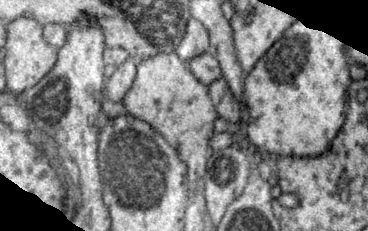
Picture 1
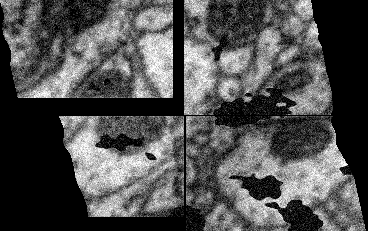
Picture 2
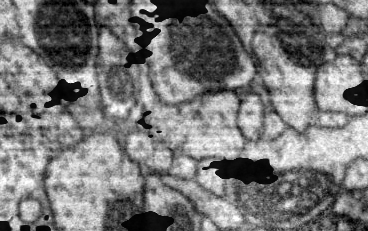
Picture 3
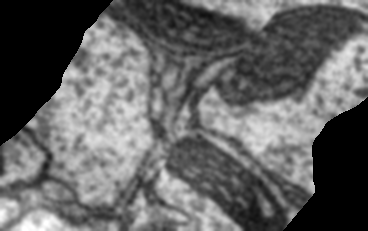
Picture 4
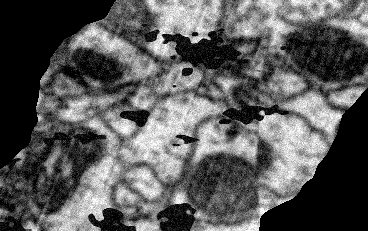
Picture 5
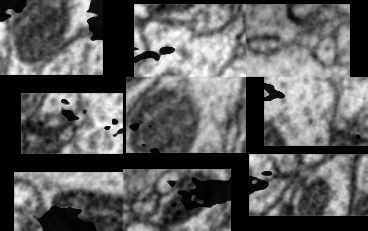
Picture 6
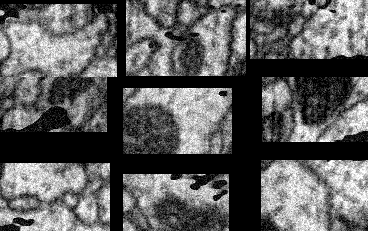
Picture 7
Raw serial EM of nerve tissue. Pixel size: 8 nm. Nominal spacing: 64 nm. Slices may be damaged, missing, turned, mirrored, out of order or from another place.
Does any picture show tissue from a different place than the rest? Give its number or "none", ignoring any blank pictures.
4

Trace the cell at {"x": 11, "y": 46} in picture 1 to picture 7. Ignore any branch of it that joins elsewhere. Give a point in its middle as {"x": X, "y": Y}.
{"x": 30, "y": 168}

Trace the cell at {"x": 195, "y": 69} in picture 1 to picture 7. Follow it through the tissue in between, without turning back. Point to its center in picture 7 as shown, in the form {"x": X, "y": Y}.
{"x": 188, "y": 12}

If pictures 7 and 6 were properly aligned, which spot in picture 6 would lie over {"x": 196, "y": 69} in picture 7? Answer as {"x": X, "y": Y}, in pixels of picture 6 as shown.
{"x": 319, "y": 210}

